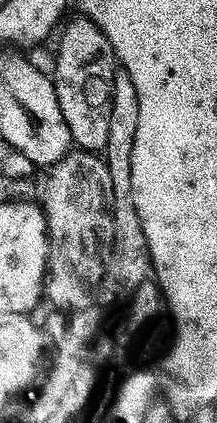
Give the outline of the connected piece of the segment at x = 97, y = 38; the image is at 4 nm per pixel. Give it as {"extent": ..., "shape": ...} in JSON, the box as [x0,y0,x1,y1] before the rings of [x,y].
{"extent":[53,17,117,153],"shape":[[[86,17],[78,18],[68,18],[62,24],[63,32],[62,27],[58,32],[53,82],[57,105],[61,105],[61,117],[65,117],[65,125],[69,125],[72,144],[76,148],[99,153],[109,141],[111,82],[117,70],[117,60],[99,26]]]}

